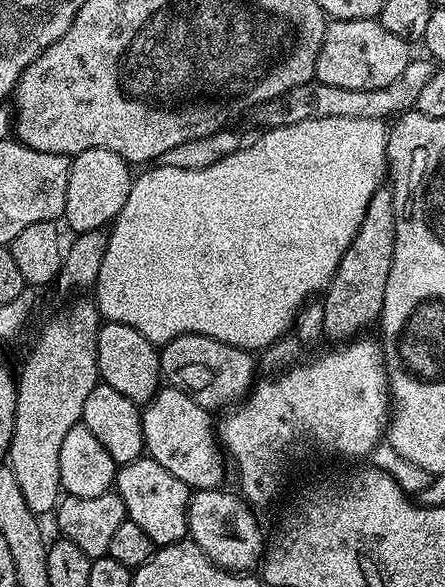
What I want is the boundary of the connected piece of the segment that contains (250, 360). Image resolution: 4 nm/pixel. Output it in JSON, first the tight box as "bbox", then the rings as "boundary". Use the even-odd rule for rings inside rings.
{"bbox":[159,334,258,410],"boundary":[[[182,334],[163,345],[159,353],[160,375],[167,387],[182,390],[186,398],[194,398],[198,406],[209,410],[228,410],[239,404],[252,391],[258,372],[257,361],[251,351],[218,342],[209,336]]]}

